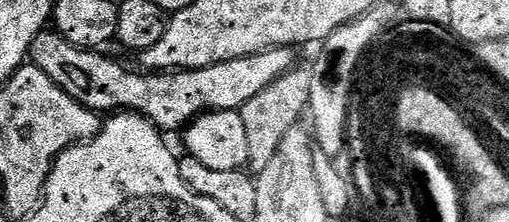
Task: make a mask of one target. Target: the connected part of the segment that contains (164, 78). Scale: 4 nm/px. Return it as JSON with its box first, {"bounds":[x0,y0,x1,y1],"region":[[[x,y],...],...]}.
{"bounds":[29,31,295,130],"region":[[[54,31],[39,33],[31,44],[29,54],[30,64],[36,65],[57,87],[61,87],[74,101],[81,103],[87,109],[104,111],[130,111],[147,118],[156,129],[182,130],[184,126],[195,120],[204,111],[217,109],[234,109],[239,111],[242,105],[253,96],[256,96],[263,88],[267,88],[276,78],[282,76],[292,68],[295,57],[290,48],[276,47],[262,49],[259,53],[250,53],[237,59],[219,61],[209,67],[200,69],[176,69],[174,71],[140,71],[138,68],[126,69],[119,61],[111,57],[102,57],[102,52],[82,49],[73,43],[69,43],[61,34]]]}

